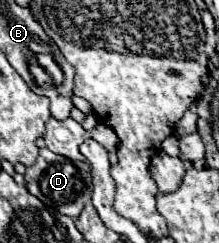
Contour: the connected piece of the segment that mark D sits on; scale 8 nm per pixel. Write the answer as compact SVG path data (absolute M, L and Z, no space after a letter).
M46 147L40 149L40 155L38 155L36 163L26 169L24 177L26 177L26 187L32 195L42 199L44 205L54 207L56 211L60 211L62 215L68 215L72 219L76 219L80 215L80 211L84 209L84 205L92 197L90 165L84 163L84 161L78 161L78 165L76 165L74 161L70 161L62 155L56 155Z

